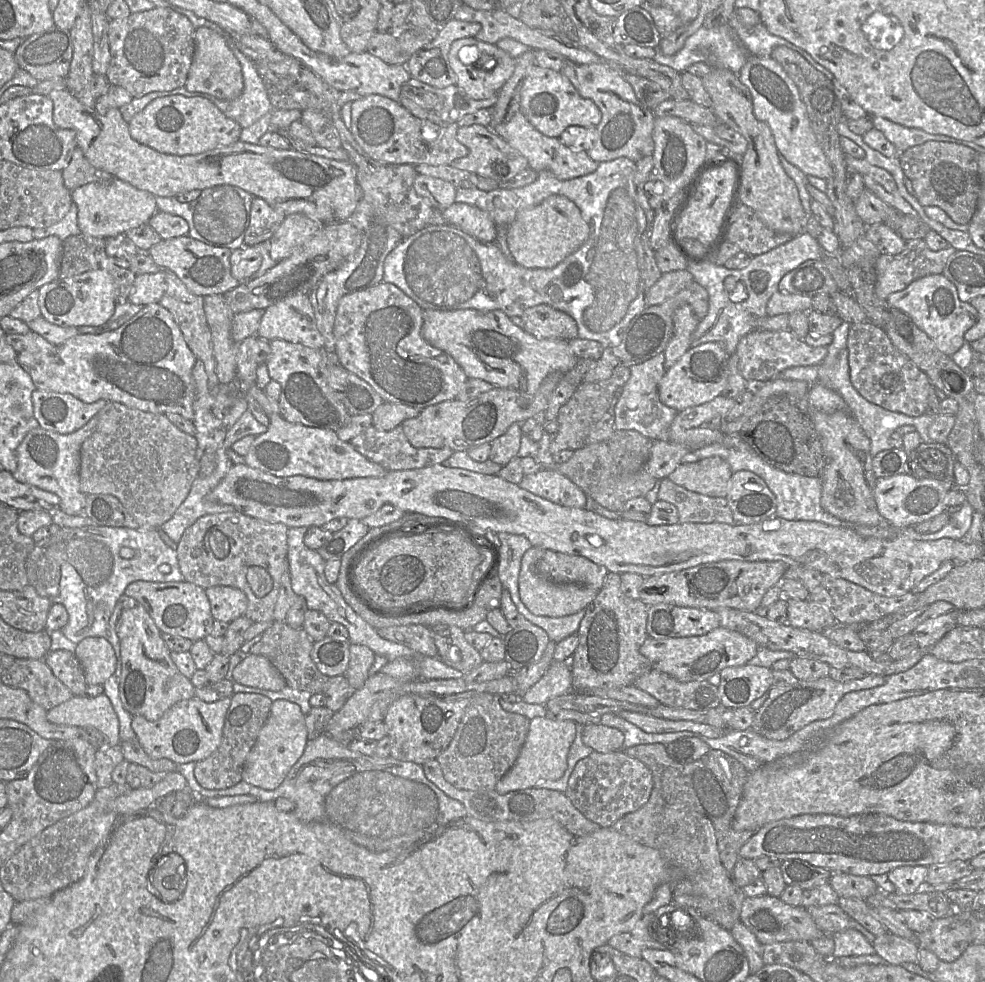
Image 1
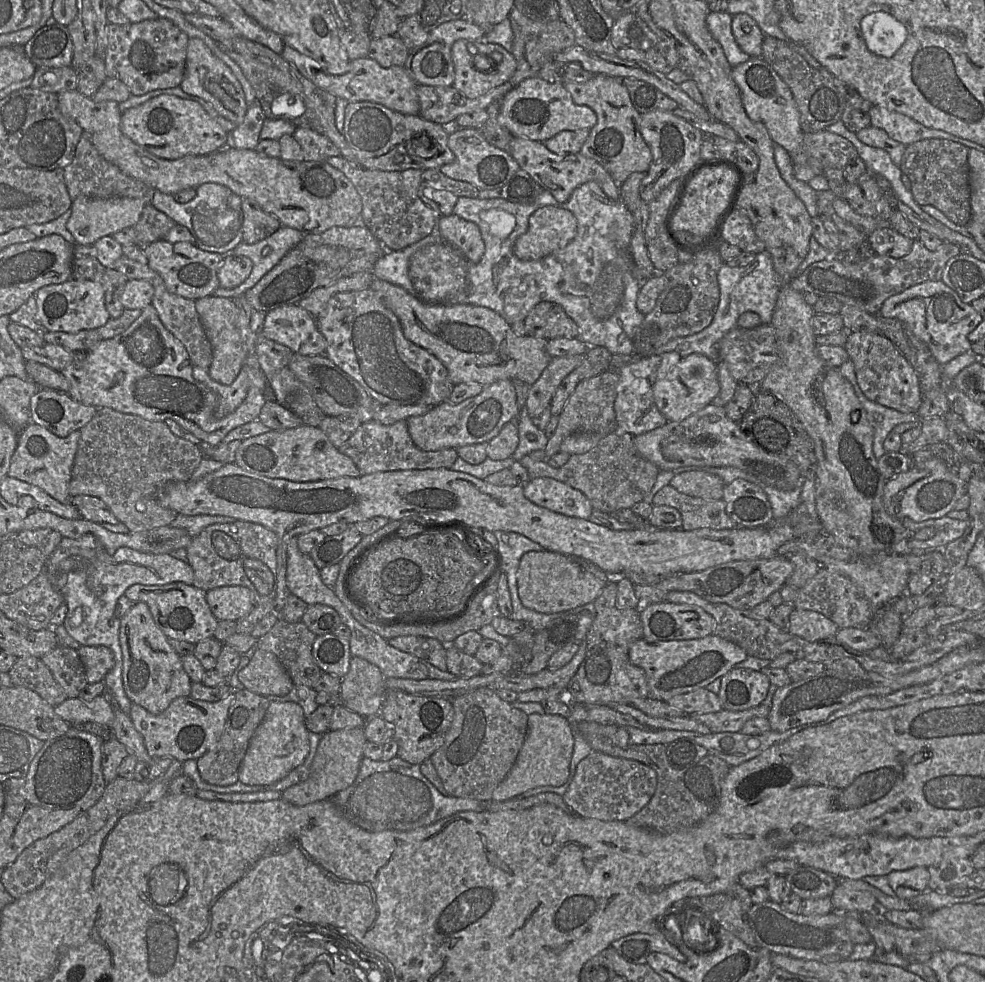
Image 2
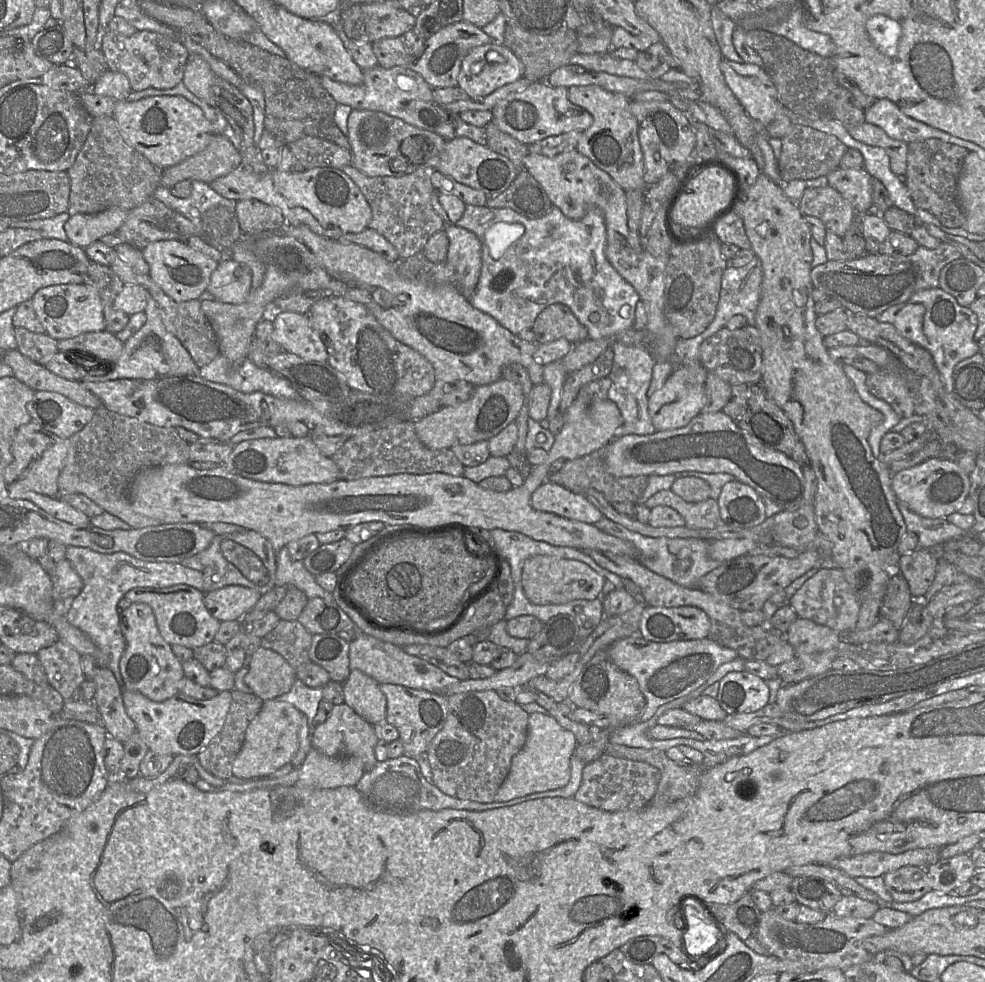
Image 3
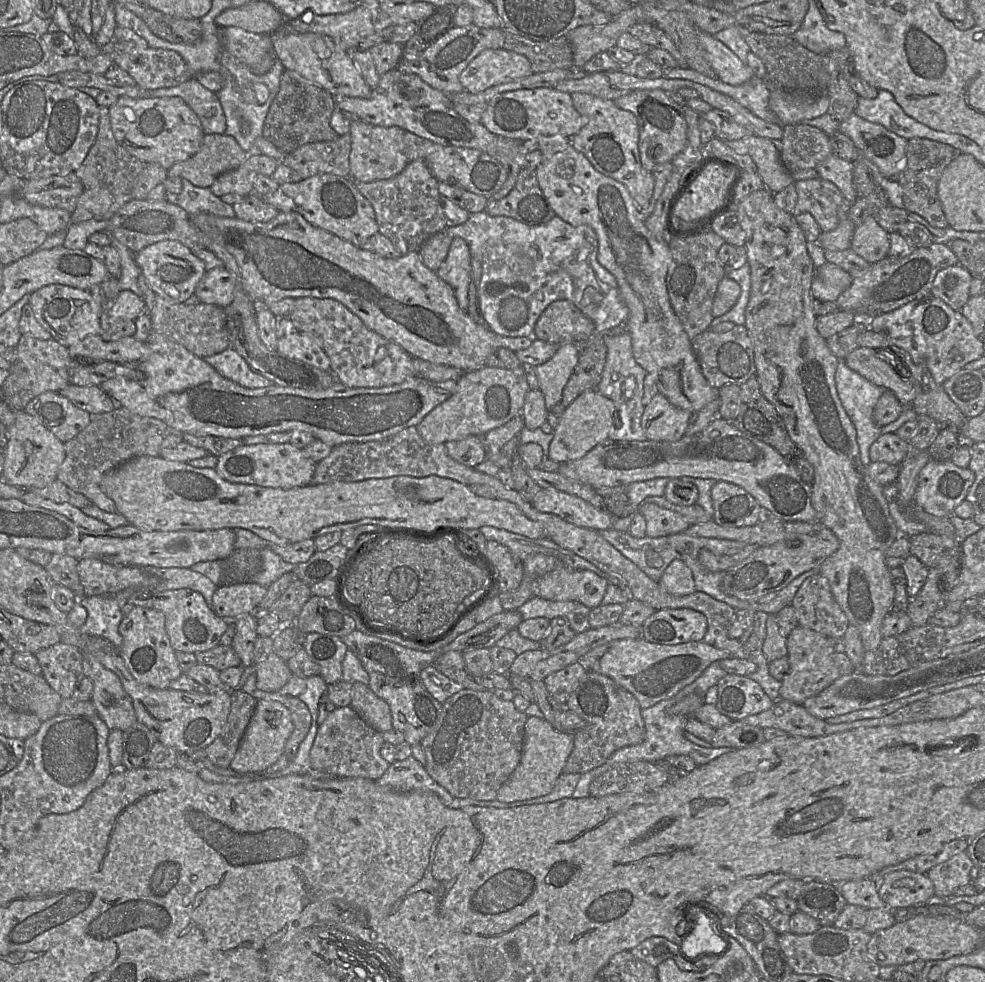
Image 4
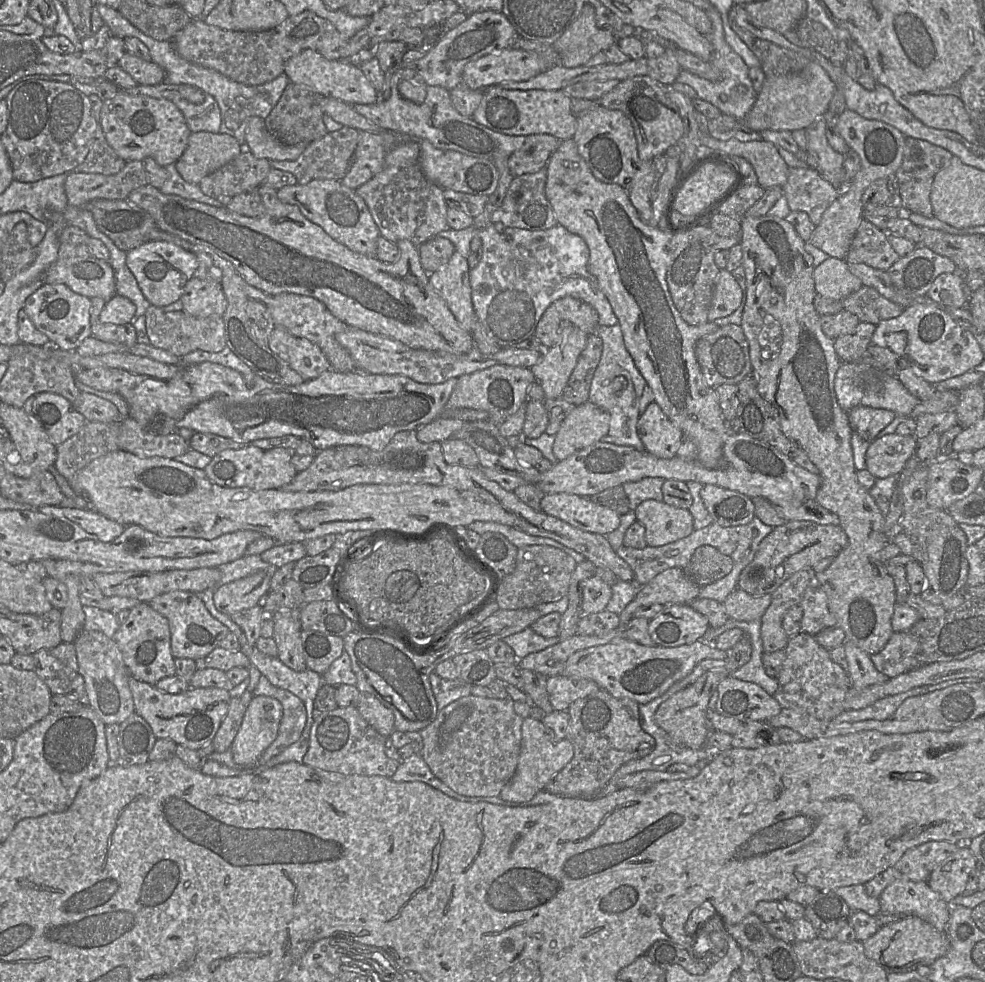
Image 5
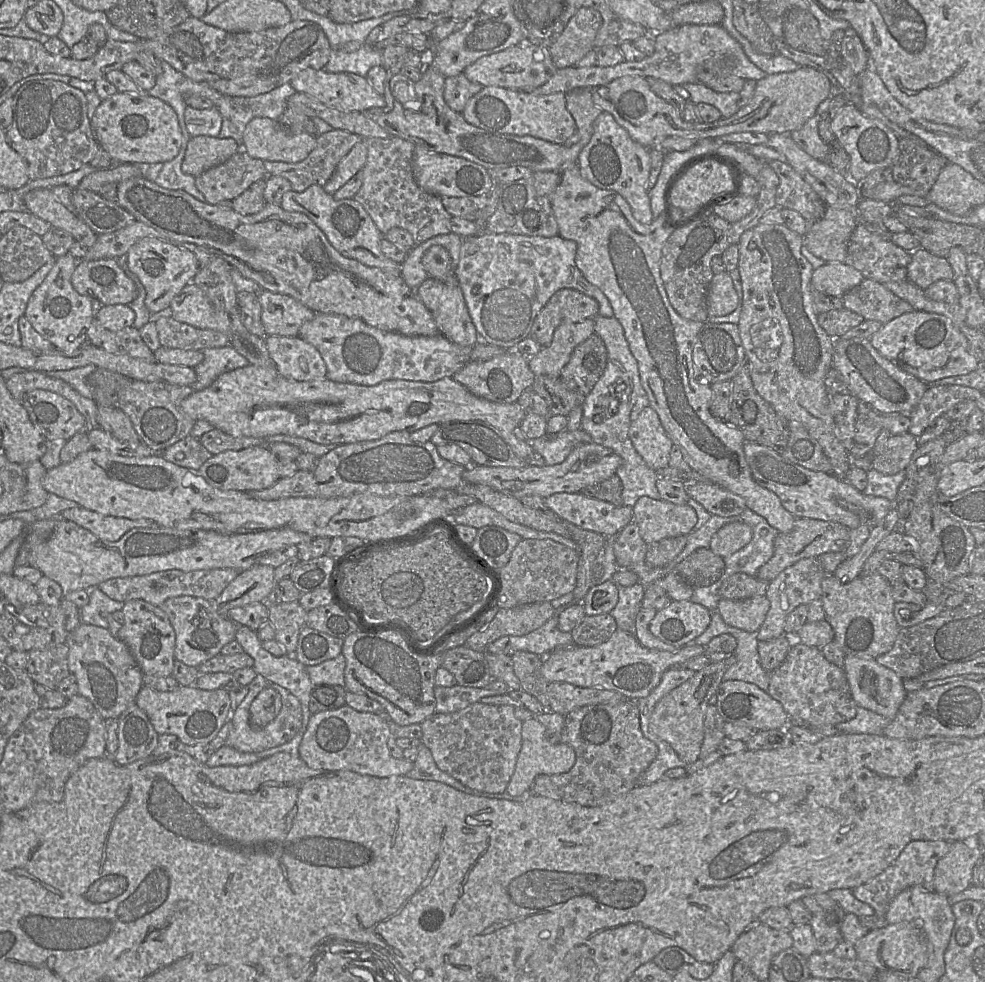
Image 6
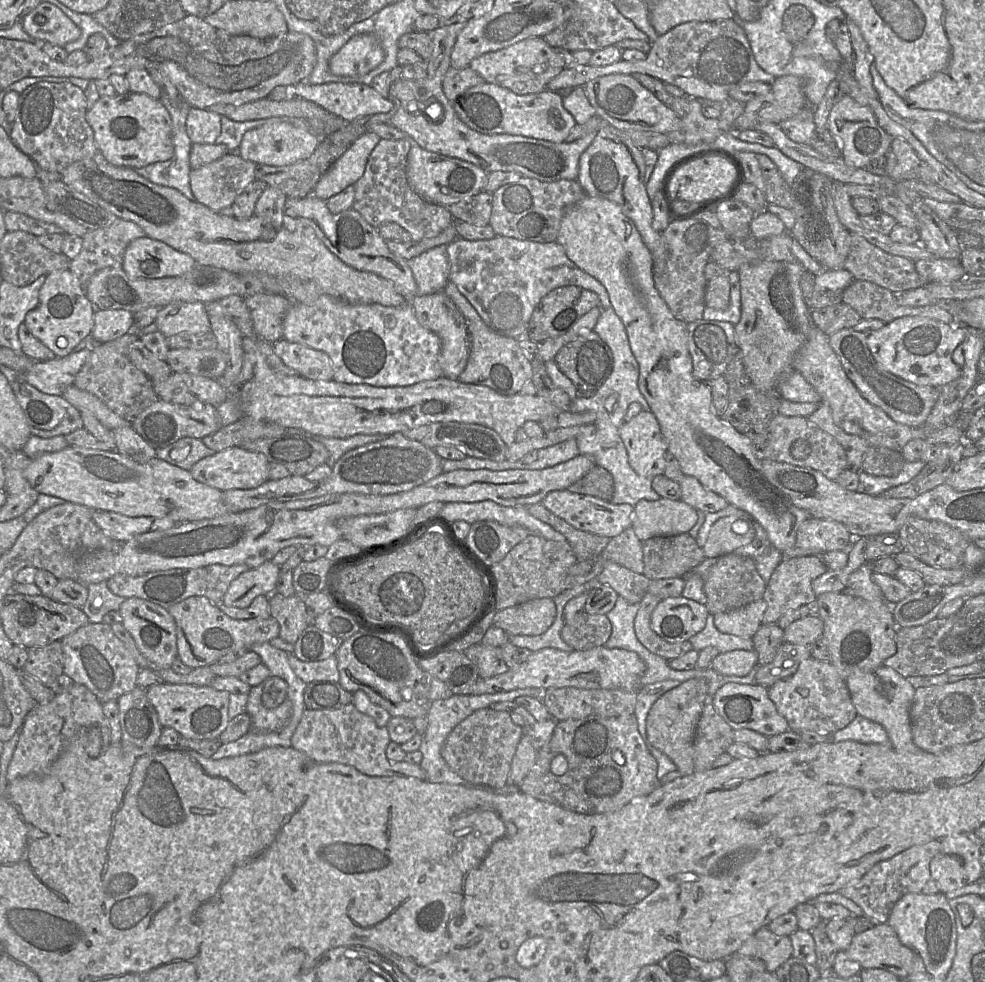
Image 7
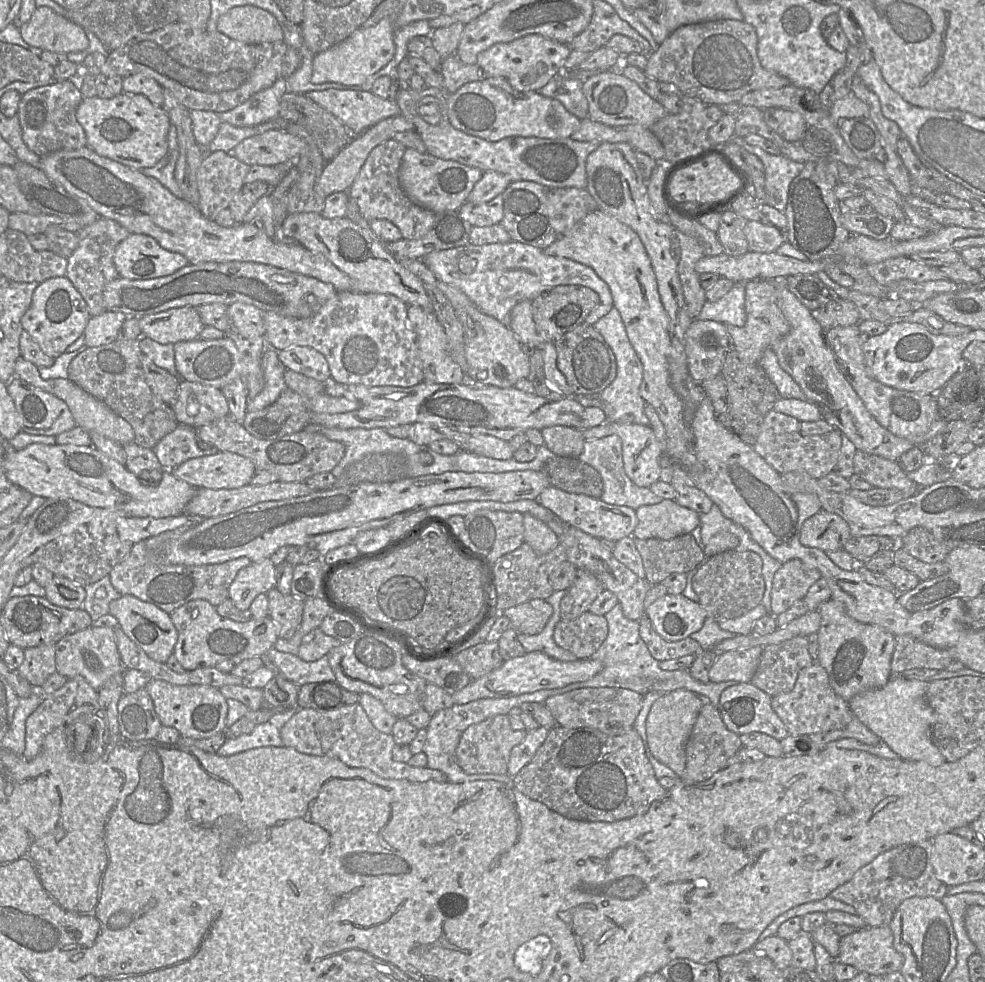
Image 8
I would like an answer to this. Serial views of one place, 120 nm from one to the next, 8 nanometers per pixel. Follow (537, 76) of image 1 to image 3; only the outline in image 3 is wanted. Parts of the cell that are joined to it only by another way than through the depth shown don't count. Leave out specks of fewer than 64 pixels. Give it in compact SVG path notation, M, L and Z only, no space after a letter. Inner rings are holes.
M546 81L533 82L521 92L509 94L499 101L491 112L493 121L500 131L526 146L550 136L584 132L593 123L593 117L588 111L569 101L567 88L554 88Z

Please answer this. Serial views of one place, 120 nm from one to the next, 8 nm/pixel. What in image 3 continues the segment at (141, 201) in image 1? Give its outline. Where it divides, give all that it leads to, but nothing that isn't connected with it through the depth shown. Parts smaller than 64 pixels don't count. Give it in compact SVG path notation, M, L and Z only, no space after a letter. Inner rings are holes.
M108 208L95 214L75 214L64 224L68 241L85 249L103 236L117 231L124 223L129 210Z

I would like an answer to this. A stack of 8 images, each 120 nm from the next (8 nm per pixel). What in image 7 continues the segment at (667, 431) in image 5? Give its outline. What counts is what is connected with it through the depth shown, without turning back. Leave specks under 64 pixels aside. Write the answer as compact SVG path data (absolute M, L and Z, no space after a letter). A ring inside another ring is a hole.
M641 411L619 429L631 468L640 476L664 475L668 445L651 411Z

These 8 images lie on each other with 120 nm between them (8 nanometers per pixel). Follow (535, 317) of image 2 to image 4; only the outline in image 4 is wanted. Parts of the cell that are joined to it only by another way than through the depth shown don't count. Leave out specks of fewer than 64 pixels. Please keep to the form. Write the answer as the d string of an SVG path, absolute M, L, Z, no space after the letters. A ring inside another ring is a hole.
M556 300L550 303L538 318L534 327L533 338L555 345L567 342L584 344L594 334L596 334L595 325L590 318L569 300Z

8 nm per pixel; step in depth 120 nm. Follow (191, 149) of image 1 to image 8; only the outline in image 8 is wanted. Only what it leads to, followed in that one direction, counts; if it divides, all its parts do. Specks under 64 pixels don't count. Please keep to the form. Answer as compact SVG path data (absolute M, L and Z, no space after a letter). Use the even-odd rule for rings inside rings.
M121 93L111 99L102 99L98 96L82 99L76 110L76 119L85 131L87 145L98 155L107 157L116 162L136 170L154 166L168 150L168 130L170 120L162 106L155 106L142 94Z

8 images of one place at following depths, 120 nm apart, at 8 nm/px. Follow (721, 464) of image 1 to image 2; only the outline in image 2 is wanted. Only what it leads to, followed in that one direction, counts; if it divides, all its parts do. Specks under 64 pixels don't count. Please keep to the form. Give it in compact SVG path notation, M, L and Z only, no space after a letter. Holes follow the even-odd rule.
M704 469L675 474L670 485L680 493L705 500L722 499L725 487L720 477Z

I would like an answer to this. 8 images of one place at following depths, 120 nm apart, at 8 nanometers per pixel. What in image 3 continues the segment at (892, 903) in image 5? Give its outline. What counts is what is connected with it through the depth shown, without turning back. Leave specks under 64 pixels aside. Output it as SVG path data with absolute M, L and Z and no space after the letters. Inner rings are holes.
M907 865L883 877L886 889L896 902L915 901L932 890L932 878L924 867Z

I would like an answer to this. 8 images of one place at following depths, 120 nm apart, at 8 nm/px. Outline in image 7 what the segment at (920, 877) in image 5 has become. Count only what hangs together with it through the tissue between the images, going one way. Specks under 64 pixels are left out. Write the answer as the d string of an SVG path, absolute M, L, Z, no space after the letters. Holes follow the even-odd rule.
M940 840L911 846L888 860L878 862L860 879L838 892L860 906L864 915L875 925L887 923L894 904L905 894L937 894L940 892L930 873L930 862L940 852Z

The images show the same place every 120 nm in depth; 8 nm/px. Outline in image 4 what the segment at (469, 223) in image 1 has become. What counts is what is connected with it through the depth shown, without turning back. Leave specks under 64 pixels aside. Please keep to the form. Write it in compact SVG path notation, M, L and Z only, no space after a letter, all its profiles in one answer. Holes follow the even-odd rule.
M452 239L446 259L436 271L437 275L454 290L459 307L467 312L468 285L471 276L471 254L464 239Z

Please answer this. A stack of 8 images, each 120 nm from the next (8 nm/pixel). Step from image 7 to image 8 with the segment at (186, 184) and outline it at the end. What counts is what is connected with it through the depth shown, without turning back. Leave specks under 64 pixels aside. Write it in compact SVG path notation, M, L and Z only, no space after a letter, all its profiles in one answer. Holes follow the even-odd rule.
M174 125L168 130L168 150L165 156L154 166L140 170L144 175L157 179L176 197L183 199L183 193L174 177L175 166L179 157L177 131Z

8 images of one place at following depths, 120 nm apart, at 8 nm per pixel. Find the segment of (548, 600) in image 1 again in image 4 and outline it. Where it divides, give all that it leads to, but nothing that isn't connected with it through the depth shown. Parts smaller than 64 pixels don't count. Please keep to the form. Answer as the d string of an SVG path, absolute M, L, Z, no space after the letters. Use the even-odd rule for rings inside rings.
M566 566L546 573L537 579L537 595L552 601L576 601L593 609L602 604L608 581L590 570L574 570Z

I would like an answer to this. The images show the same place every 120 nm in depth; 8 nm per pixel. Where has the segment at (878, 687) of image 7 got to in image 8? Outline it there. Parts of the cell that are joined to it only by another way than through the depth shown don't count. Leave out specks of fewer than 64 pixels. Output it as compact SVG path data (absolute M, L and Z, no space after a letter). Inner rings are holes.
M898 675L890 678L881 688L866 690L853 696L849 706L855 717L880 737L901 759L925 761L932 766L939 766L946 760L931 738L933 709L927 701L927 685L926 681L909 680Z

